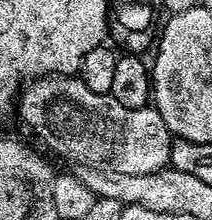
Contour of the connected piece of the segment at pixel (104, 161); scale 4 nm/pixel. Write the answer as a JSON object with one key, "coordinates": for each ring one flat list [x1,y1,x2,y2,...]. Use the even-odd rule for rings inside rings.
{"coordinates":[[41,75,38,79,33,79,21,90,18,96,18,111,20,107,20,115,24,118,24,123,53,151,56,155,61,155,64,159,69,159,72,165,81,167,97,167,99,171,113,171,114,173,154,173,155,171,163,171,169,166,168,158,170,157,170,149,172,148,173,134,168,130,166,121,162,121,162,117,156,112,155,106,149,105,139,107,138,109,126,109,126,105,118,105,118,101,111,95,99,95,94,93,94,89,86,89,86,85,78,77,69,77,67,75]]}

